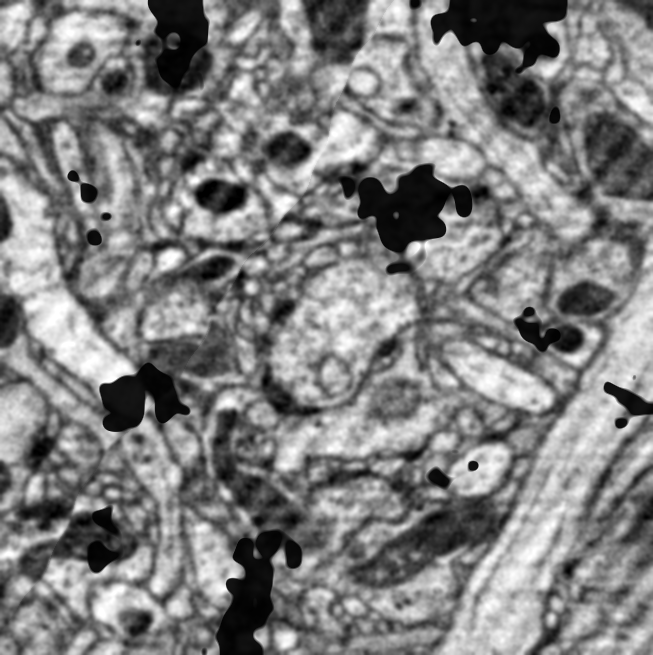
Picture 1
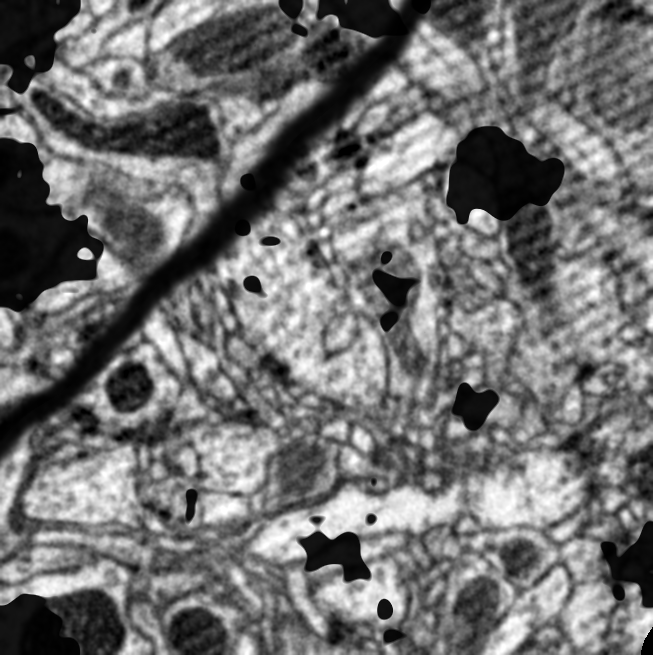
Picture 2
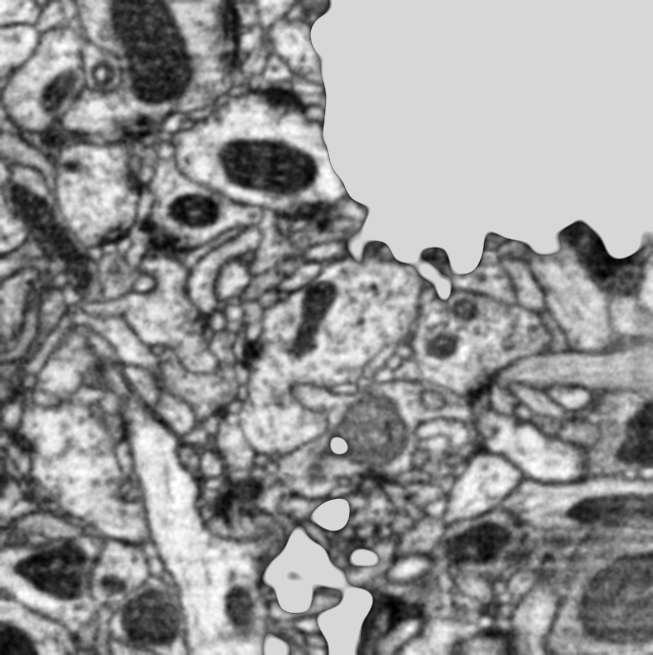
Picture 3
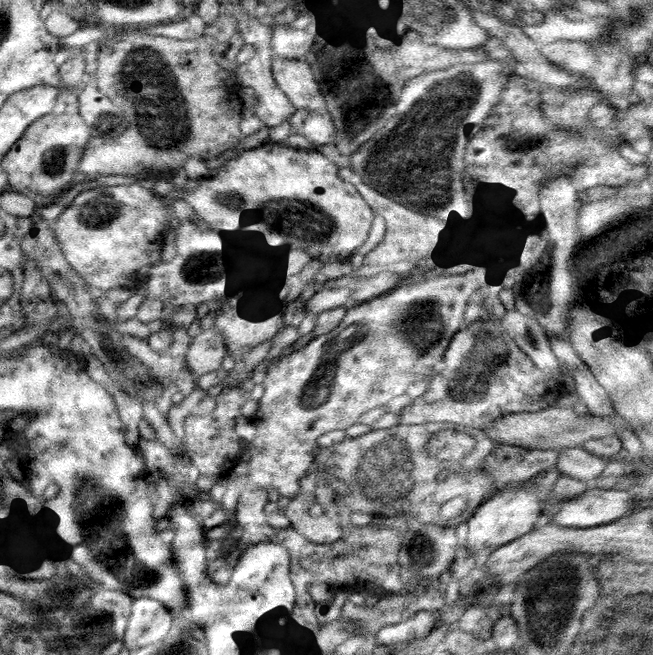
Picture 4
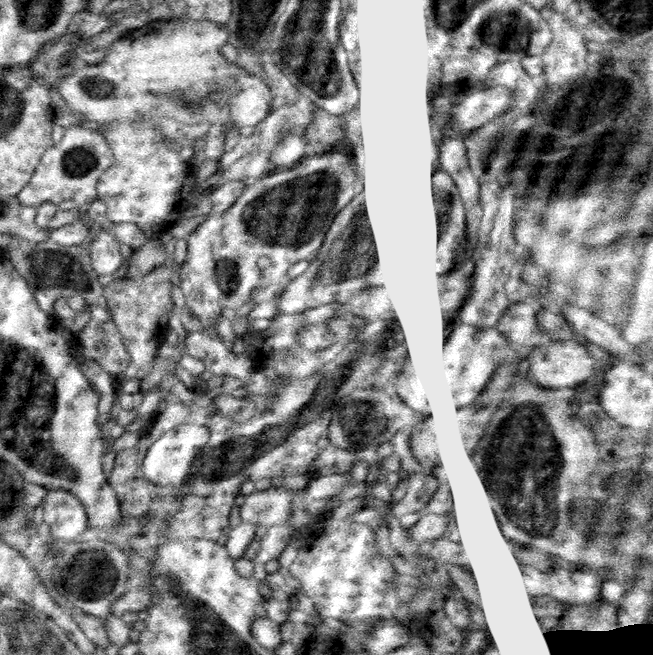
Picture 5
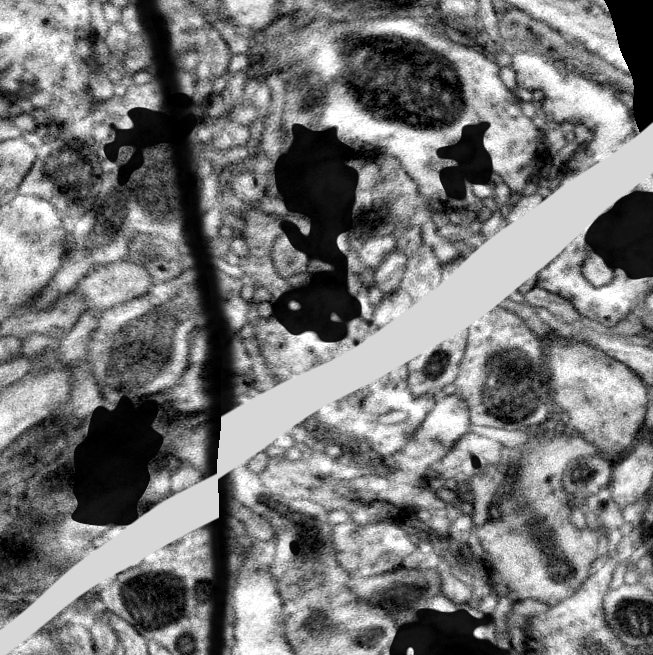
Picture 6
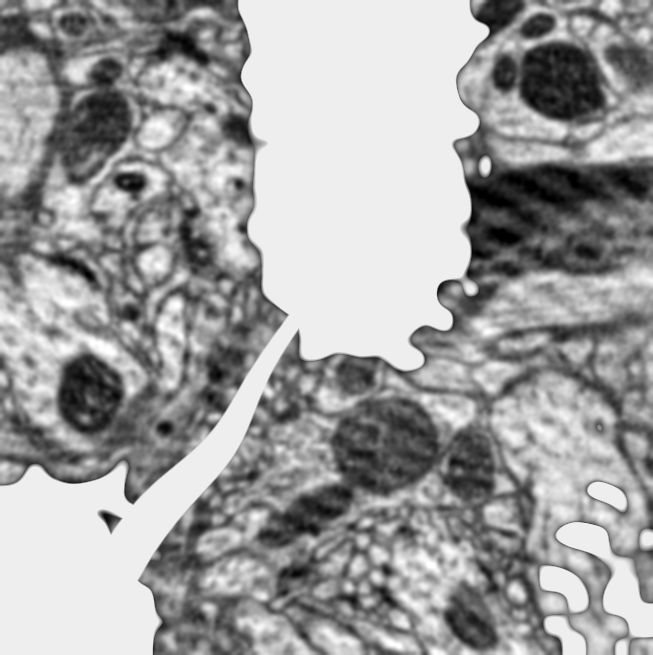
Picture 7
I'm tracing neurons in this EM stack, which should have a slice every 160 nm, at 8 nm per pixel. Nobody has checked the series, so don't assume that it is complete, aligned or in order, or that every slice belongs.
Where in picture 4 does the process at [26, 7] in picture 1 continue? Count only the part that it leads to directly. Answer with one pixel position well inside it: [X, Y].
[20, 109]

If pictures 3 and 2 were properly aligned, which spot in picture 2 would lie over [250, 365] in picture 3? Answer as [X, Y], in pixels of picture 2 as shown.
[299, 388]

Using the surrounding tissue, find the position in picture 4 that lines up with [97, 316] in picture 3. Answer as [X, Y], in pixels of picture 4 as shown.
[108, 363]

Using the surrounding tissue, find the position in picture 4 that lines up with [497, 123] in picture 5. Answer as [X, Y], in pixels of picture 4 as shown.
[550, 255]

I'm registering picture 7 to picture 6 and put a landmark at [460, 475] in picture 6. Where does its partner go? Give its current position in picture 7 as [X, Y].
[181, 69]

